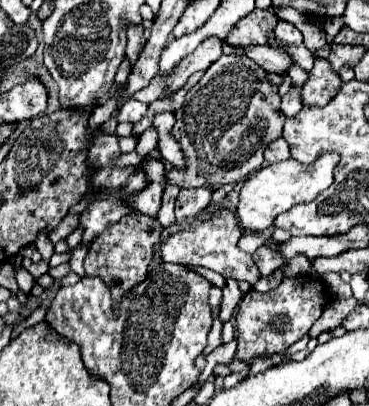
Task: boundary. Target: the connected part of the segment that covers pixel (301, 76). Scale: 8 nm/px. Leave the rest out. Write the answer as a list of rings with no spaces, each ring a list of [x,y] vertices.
[[[294,65],[292,71],[288,71],[288,75],[292,79],[292,87],[296,87],[296,89],[302,89],[302,85],[308,81],[308,73],[298,65]]]

